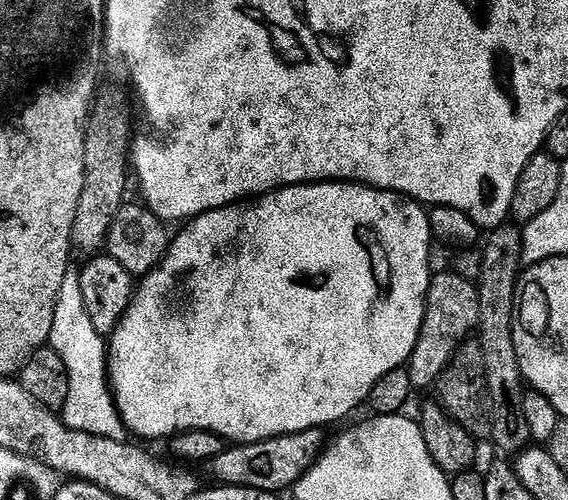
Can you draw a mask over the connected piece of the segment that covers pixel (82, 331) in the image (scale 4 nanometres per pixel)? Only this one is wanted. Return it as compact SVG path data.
M70 268L65 275L48 345L60 355L69 371L68 398L61 407L64 424L71 429L101 436L122 437L127 429L112 393L109 346L106 337L95 326L94 319L87 314L78 269Z

